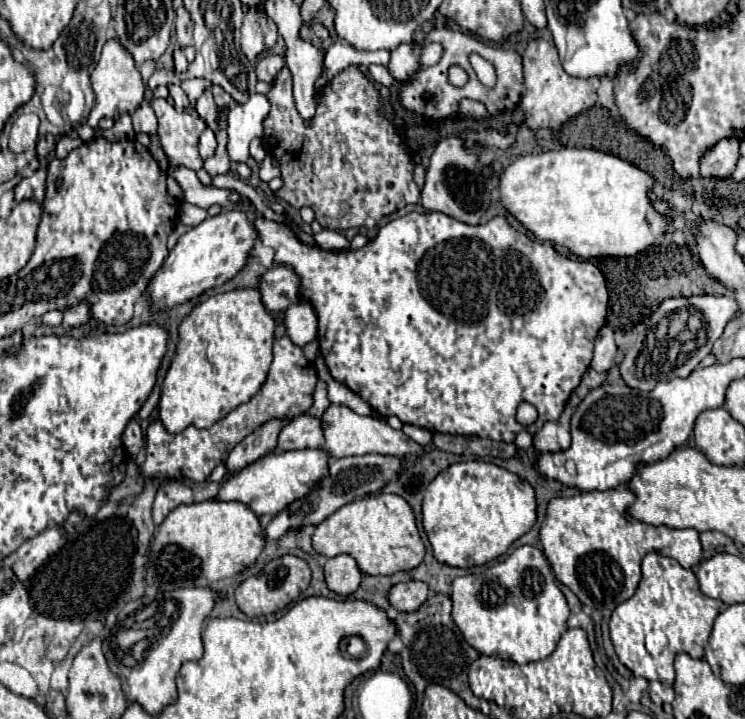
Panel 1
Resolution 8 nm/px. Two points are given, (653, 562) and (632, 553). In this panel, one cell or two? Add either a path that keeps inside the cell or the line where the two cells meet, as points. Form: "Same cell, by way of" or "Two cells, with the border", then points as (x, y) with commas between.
Two cells, with the border (631, 596), (633, 596), (641, 581), (642, 559), (649, 552), (660, 552), (665, 556), (669, 556), (669, 558), (677, 560), (683, 568), (692, 569)

